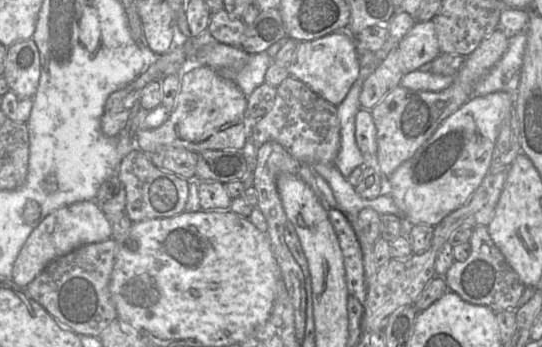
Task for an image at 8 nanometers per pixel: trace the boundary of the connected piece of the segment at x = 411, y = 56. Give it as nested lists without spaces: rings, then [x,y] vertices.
[[[433,21],[415,22],[397,48],[399,67],[403,74],[432,62],[441,54]]]

